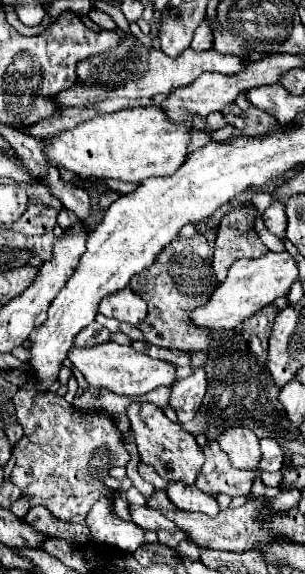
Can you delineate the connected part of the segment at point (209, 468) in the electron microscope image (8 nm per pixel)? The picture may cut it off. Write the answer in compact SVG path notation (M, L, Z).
M209 440L203 446L205 464L199 472L199 478L195 486L207 494L227 494L231 498L235 496L247 496L251 490L251 484L255 478L261 478L261 472L257 470L237 470L231 466L227 454L219 448L217 440Z

